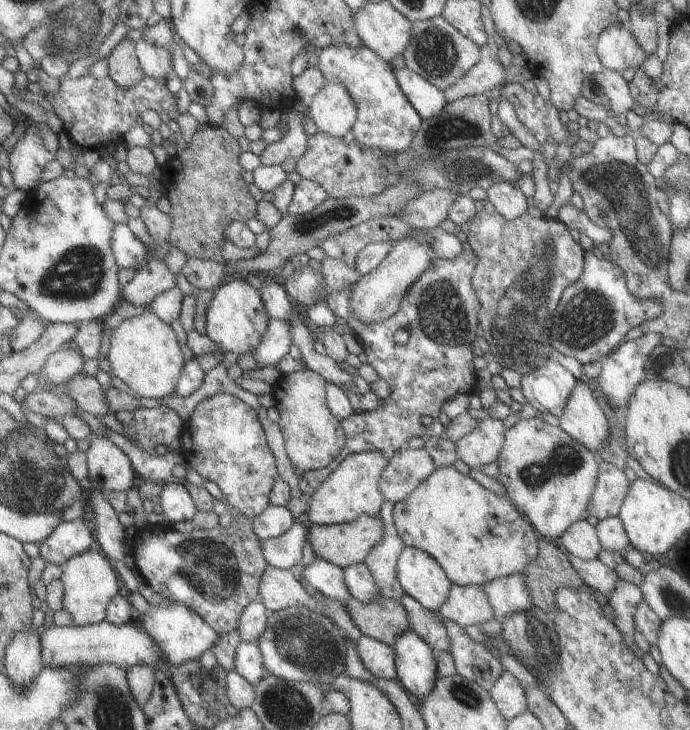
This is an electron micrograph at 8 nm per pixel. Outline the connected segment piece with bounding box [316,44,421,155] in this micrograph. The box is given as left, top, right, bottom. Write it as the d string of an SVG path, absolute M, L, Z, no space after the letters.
M330 44L321 48L316 67L325 82L342 84L354 100L356 117L350 129L359 147L377 151L378 155L395 155L409 146L421 118L400 91L389 61L381 60L361 44L356 47Z

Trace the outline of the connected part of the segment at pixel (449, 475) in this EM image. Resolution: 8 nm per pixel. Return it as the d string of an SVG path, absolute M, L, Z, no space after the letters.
M435 467L415 490L394 504L392 517L404 546L415 547L435 559L453 585L484 585L503 575L522 572L538 551L539 535L505 495L485 489L453 467Z

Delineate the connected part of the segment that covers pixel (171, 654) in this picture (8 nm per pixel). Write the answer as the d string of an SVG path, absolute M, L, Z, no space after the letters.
M171 602L171 606L148 605L145 614L134 615L137 623L150 636L166 657L166 660L174 665L190 661L209 651L213 643L219 638L219 633L214 631L207 621L199 615L191 612L189 608L180 602Z

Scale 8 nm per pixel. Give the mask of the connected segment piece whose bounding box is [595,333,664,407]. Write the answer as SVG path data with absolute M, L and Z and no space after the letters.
M659 333L623 341L607 356L599 376L595 378L608 403L625 407L634 388L645 379L646 358L663 340Z

